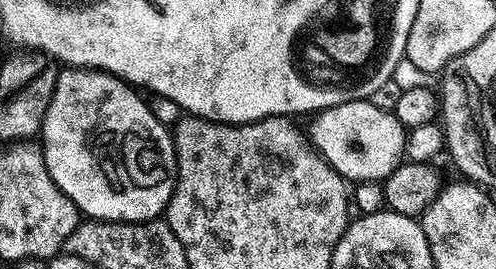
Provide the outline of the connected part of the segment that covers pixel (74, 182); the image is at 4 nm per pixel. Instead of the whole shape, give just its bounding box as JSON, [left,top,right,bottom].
[42,67,176,221]

